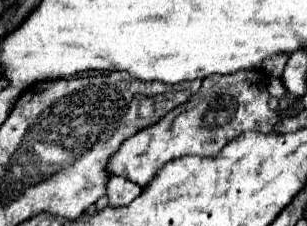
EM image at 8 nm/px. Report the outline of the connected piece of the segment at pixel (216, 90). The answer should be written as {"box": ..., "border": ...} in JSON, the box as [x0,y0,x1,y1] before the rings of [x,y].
{"box":[107,71,279,187],"border":[[[239,71],[235,75],[209,75],[203,79],[201,89],[189,97],[187,103],[171,109],[157,123],[129,137],[107,163],[109,175],[119,175],[145,187],[155,173],[169,161],[183,155],[205,153],[203,141],[211,141],[217,151],[233,141],[243,131],[271,133],[279,115],[267,105],[267,73],[265,71]]]}

